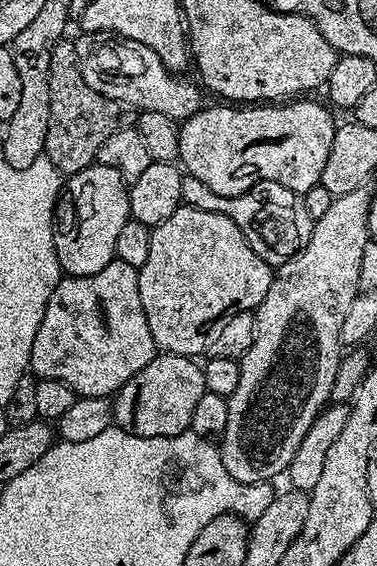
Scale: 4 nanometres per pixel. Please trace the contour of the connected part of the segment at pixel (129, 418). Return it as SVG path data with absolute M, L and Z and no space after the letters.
M159 352L113 395L113 422L133 436L168 438L185 434L190 431L193 412L205 393L203 367L194 357Z

